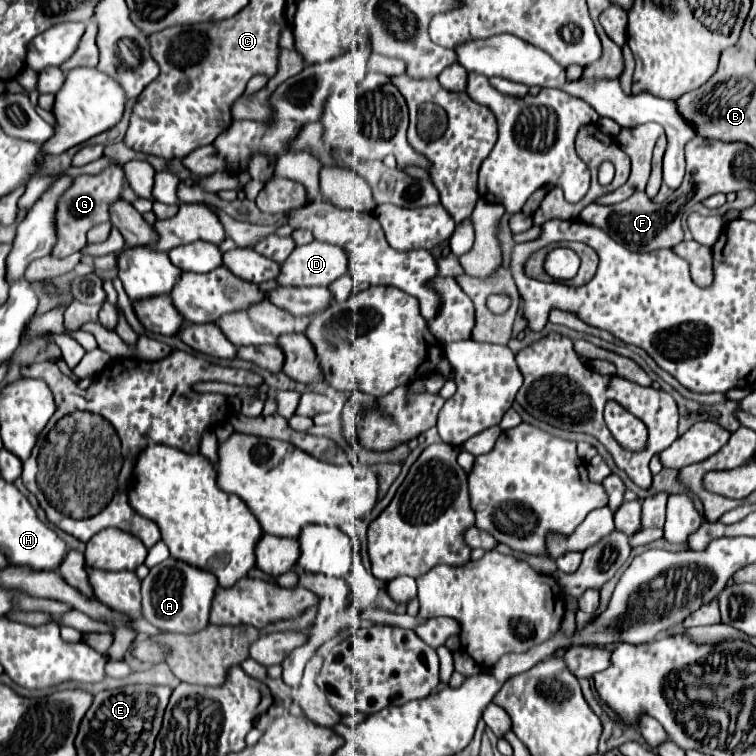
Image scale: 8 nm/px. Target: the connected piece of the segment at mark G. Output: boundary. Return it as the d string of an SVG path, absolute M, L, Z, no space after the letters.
M110 166L98 176L78 176L74 184L60 196L56 226L58 226L58 244L52 250L52 256L66 258L74 252L80 252L86 246L86 232L98 224L110 222L110 208L114 202L122 200L124 184L128 184L126 172L122 166Z

